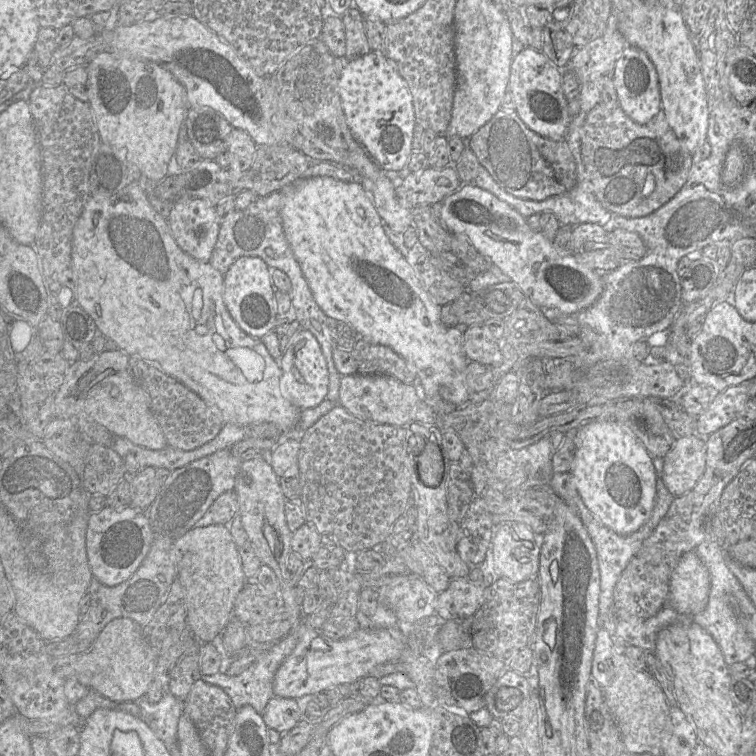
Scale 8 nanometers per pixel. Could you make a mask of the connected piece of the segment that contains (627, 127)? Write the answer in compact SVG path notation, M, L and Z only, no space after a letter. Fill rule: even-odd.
M598 103L586 116L581 128L581 157L597 201L613 215L627 218L647 216L671 200L683 187L693 164L692 155L681 145L661 108L646 124L633 121L618 105L607 108Z

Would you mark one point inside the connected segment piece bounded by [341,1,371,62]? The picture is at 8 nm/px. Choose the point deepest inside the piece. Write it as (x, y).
(357, 44)

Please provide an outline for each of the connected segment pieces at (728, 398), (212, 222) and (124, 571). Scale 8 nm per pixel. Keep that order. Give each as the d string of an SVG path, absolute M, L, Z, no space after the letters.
M744 381L716 393L707 410L695 418L696 434L694 435L706 438L735 420L737 413L750 398L751 382L753 381Z
M199 198L175 199L167 221L183 251L199 261L210 261L222 221L215 206Z
M128 506L120 510L106 507L91 513L86 530L86 551L92 574L105 586L113 587L129 579L146 558L153 532L144 511Z

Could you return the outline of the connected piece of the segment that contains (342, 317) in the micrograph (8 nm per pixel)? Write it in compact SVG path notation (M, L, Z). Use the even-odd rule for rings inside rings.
M332 177L302 178L292 183L284 191L282 220L287 239L296 259L301 265L314 298L328 317L351 325L356 329L362 339L370 343L390 347L399 354L406 361L409 368L416 374L417 380L422 385L424 400L442 399L456 406L464 405L469 402L471 393L466 386L466 367L469 360L464 353L464 329L456 326L448 327L442 323L440 317L442 306L434 301L432 296L425 289L423 283L417 277L413 266L409 264L406 257L397 250L385 234L383 221L373 204L371 196L366 192L361 181L350 183Z

